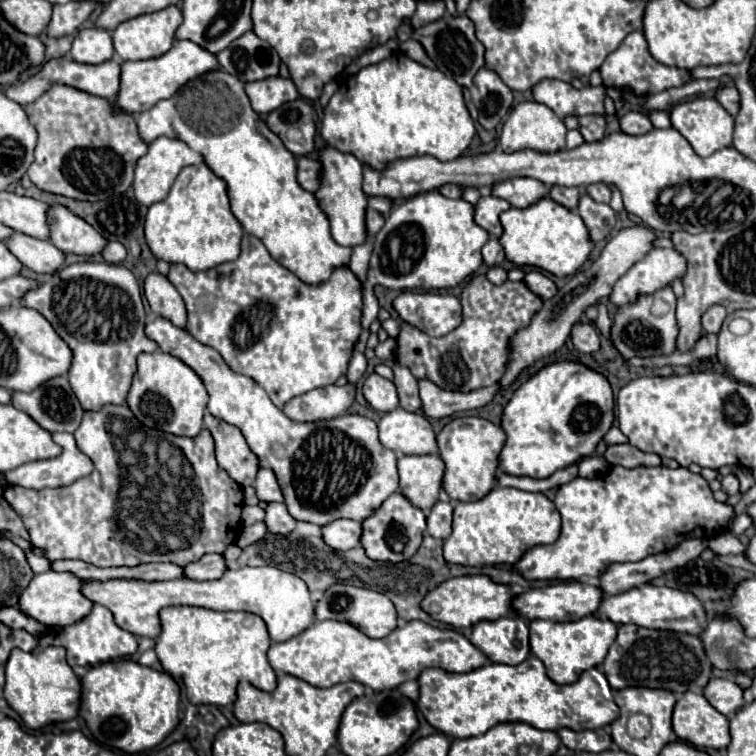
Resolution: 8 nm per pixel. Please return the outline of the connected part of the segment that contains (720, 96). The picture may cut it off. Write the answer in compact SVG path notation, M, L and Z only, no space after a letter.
M722 87L722 89L718 89L716 99L720 101L720 105L722 105L732 117L738 115L738 109L740 109L740 93L738 93L736 87Z

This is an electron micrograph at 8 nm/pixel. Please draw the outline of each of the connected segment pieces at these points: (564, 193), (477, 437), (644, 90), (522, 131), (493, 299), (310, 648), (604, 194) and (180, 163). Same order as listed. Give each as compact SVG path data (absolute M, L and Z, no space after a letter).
M552 185L548 195L550 195L554 201L558 201L560 205L564 205L564 207L568 207L568 209L576 209L576 207L578 207L578 199L580 199L580 189L578 189L578 187Z
M456 417L442 427L436 435L440 459L446 465L442 477L442 489L454 501L476 501L482 499L494 487L494 471L498 467L498 453L504 445L506 435L502 427L492 425L482 417Z
M642 31L630 33L622 41L622 45L614 53L610 53L610 57L606 57L606 61L600 67L600 75L602 75L606 87L616 87L620 91L632 91L638 97L648 97L648 95L666 91L670 87L682 87L684 83L692 81L688 69L668 67L668 65L662 65L656 61L648 51L648 43L646 43Z
M536 101L518 103L510 111L500 133L500 149L504 153L514 153L514 151L524 151L524 149L532 149L538 153L556 153L556 151L562 151L564 147L566 147L566 127L562 119L554 117L554 113L546 109L546 105L536 103Z
M476 275L462 291L462 309L464 309L464 321L458 329L450 331L444 337L430 337L424 331L420 331L414 325L402 323L400 335L398 335L398 349L396 349L396 361L412 371L416 379L430 379L442 389L450 391L472 391L486 385L492 385L500 381L500 377L506 371L506 363L510 357L508 343L516 335L518 329L528 327L534 313L542 309L542 299L536 297L524 281L504 281L502 285L494 285L486 279L486 275Z
M316 621L312 627L302 631L298 637L292 637L282 643L272 643L268 651L268 661L276 671L294 675L314 687L332 687L336 683L346 683L346 681L358 681L374 691L386 691L386 689L396 689L404 681L418 679L420 673L428 667L440 667L450 673L468 673L472 669L478 669L488 663L486 655L476 649L462 633L454 629L438 629L432 627L424 621L408 621L400 627L396 627L388 637L384 639L370 639L362 631L358 631L350 623L342 621Z
M594 183L594 185L588 185L588 187L586 187L586 191L588 191L588 195L590 195L594 201L600 201L600 203L610 203L612 193L610 193L608 185L604 185L604 183Z
M158 137L156 141L152 141L148 145L148 153L144 157L140 157L138 163L136 163L136 177L134 177L134 185L132 185L136 201L146 205L146 207L150 207L152 203L162 201L168 195L178 171L186 165L200 165L200 163L202 163L200 153L192 151L184 141Z

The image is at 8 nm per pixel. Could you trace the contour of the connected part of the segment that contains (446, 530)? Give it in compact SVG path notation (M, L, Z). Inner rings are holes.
M436 501L426 517L426 531L436 539L446 539L452 533L452 505Z

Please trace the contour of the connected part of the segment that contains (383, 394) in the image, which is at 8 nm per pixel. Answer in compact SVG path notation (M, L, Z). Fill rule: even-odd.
M370 373L364 381L364 397L376 411L394 411L398 403L398 391L394 389L394 383L380 377L378 373Z

